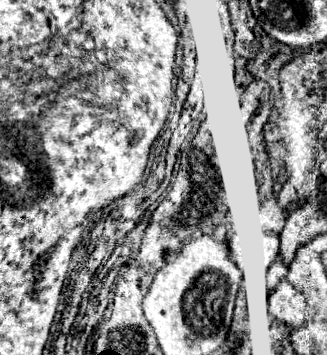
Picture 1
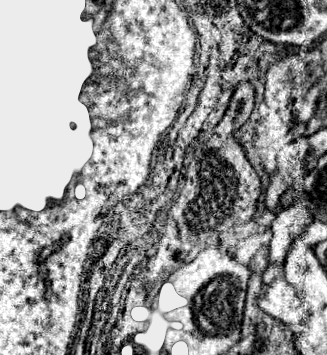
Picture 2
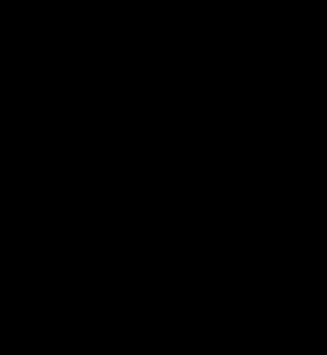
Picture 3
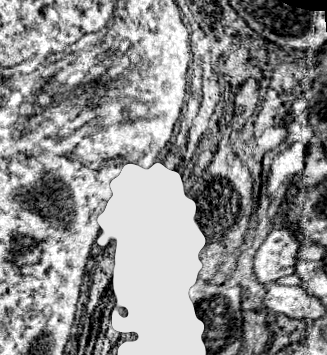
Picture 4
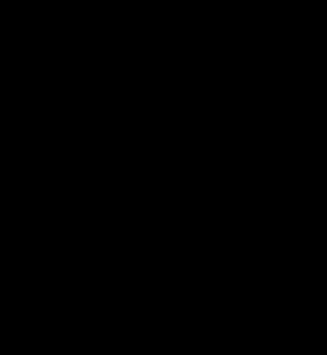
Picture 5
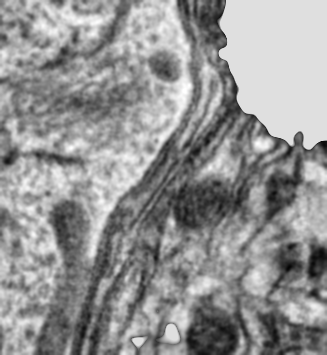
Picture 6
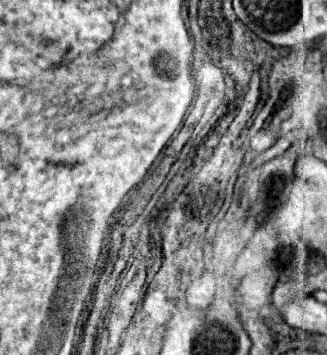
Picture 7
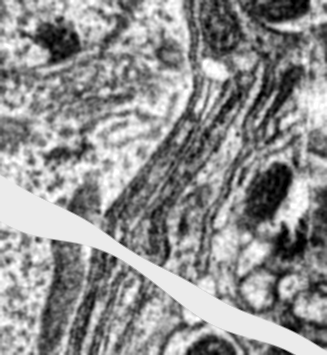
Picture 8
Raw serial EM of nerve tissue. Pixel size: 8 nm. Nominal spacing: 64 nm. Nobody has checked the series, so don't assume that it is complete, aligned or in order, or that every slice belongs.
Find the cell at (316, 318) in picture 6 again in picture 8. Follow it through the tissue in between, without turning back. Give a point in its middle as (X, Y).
(312, 307)

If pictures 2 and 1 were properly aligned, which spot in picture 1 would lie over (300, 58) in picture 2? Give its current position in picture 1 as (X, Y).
(312, 57)

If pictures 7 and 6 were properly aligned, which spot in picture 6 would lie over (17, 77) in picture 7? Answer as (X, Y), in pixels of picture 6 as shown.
(10, 76)

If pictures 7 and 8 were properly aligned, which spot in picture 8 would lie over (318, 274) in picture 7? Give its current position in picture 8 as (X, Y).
(323, 265)

